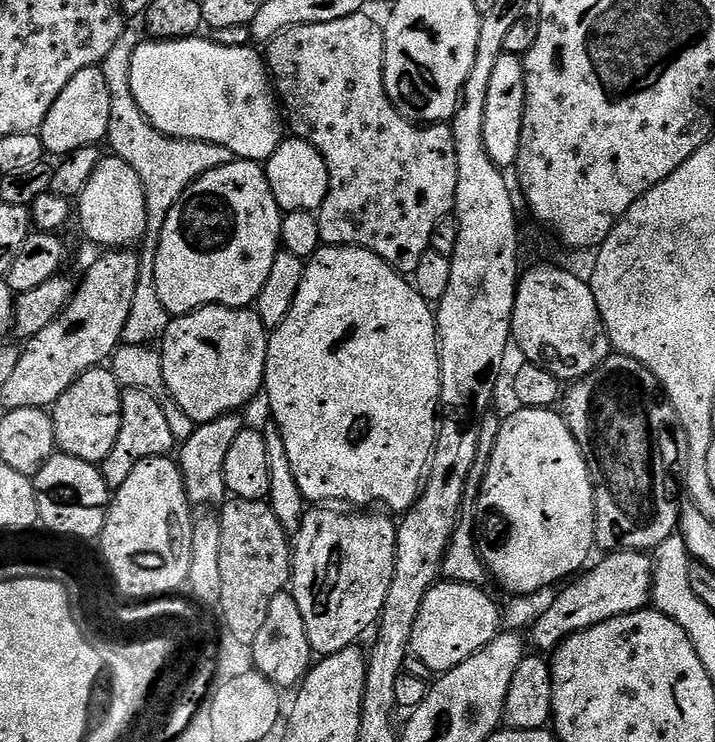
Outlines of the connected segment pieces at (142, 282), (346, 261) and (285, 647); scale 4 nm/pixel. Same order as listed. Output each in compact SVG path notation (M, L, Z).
M119 51L112 52L102 65L106 86L110 86L110 126L106 144L112 147L109 149L118 158L122 158L122 162L126 162L126 166L134 169L138 178L142 178L146 194L146 230L138 248L138 286L134 290L134 302L130 305L130 318L126 318L126 326L122 330L122 341L130 346L152 346L163 337L170 319L166 306L162 306L162 298L158 298L158 286L154 282L156 251L160 245L162 226L166 226L166 218L178 198L195 180L218 166L226 166L234 157L230 150L226 150L226 146L201 140L179 140L155 128L138 110L138 102L134 102L134 94L130 90L132 57L128 54L120 55Z
M321 246L315 254L308 257L302 274L302 286L298 286L290 314L286 314L278 327L271 329L263 391L266 396L268 392L268 404L272 407L271 419L280 431L280 437L286 446L286 458L290 458L290 470L294 470L294 482L298 484L298 490L304 495L305 501L324 506L336 502L332 500L345 500L352 504L348 506L379 506L392 514L403 514L416 503L428 470L428 462L432 459L438 413L441 411L440 341L436 339L436 317L429 301L423 300L411 283L386 261L378 258L378 254L365 248Z
M291 591L280 592L270 602L270 610L266 610L266 622L262 622L262 630L258 630L258 638L254 638L250 652L251 667L261 672L277 689L295 689L307 676L314 653L306 638L306 622L302 622L302 610L298 610L298 602L293 598Z

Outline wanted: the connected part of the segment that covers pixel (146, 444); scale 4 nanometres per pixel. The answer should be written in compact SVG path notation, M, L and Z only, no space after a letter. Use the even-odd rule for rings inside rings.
M124 388L120 401L122 426L118 430L118 442L114 442L114 450L110 450L103 464L99 465L101 474L106 478L106 486L113 490L120 488L122 482L130 478L130 470L134 470L138 462L155 456L167 456L178 444L174 434L170 434L170 426L166 422L166 414L162 414L162 406L154 402L154 398L145 388Z

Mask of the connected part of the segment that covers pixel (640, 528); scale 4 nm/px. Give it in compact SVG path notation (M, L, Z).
M609 354L593 372L586 374L578 381L569 383L566 391L563 393L563 418L570 426L570 430L578 442L578 446L582 450L582 454L586 458L588 469L590 470L592 489L594 490L594 502L596 503L596 548L599 551L602 550L601 553L643 552L648 554L662 542L666 542L666 538L670 538L677 531L682 511L682 505L680 505L680 496L682 500L682 480L678 472L676 476L676 463L679 460L681 463L685 459L686 452L681 445L680 448L676 445L676 436L671 432L671 428L675 429L678 424L676 414L672 411L671 407L663 406L664 408L660 408L660 400L662 404L662 389L659 382L654 378L654 374L650 374L650 370L646 370L646 366L642 366L634 358L619 354Z

